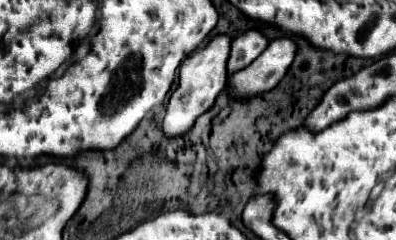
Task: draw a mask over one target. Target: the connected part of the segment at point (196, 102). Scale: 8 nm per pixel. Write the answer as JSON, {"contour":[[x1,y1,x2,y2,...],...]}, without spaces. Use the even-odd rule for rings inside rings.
{"contour":[[225,33,215,35,207,43,207,47,197,49,195,53,191,53,191,57,187,57,183,61,181,71,179,71,179,87,173,91,173,95,167,103,165,119,163,119,163,131,167,135,175,137,175,135,187,133,193,127,191,123,215,103,215,97,225,87,227,77,229,77,227,75,227,59,229,59,229,51,231,51,231,41,233,39]]}

